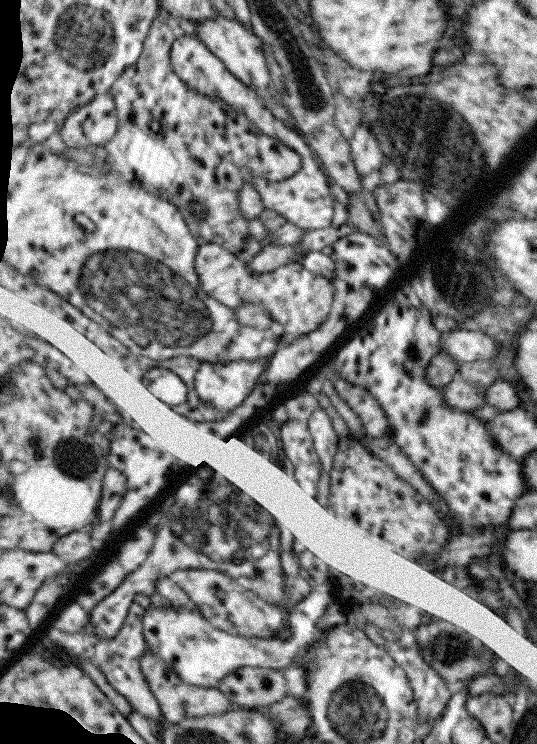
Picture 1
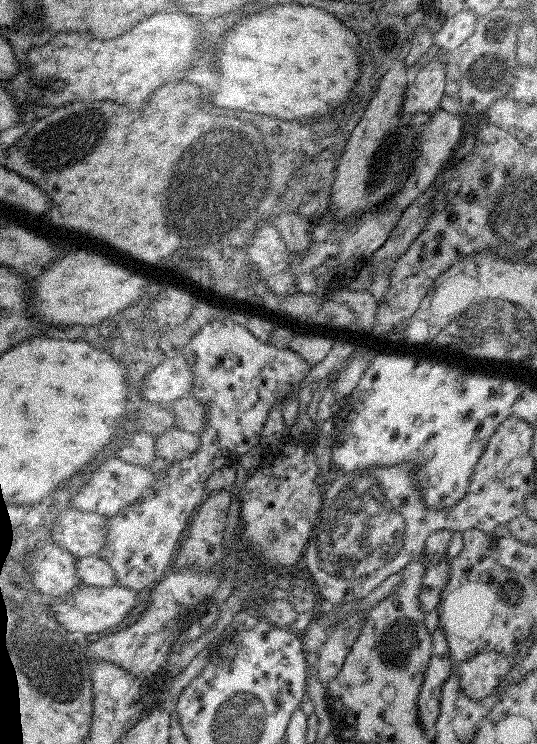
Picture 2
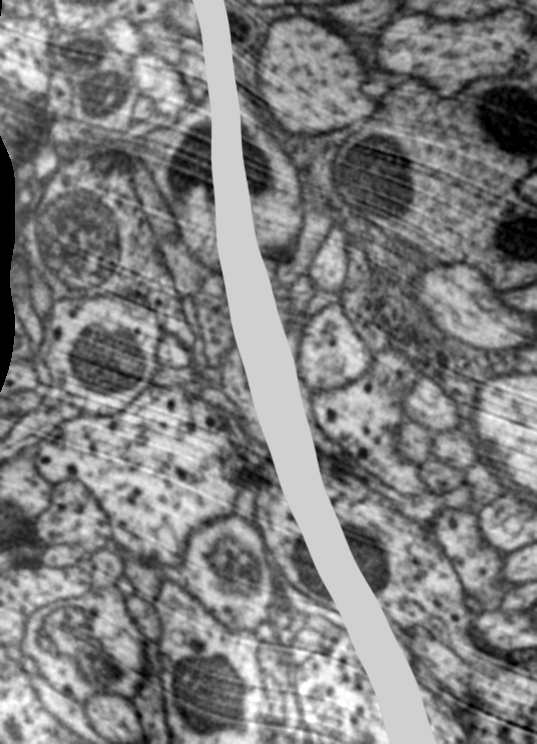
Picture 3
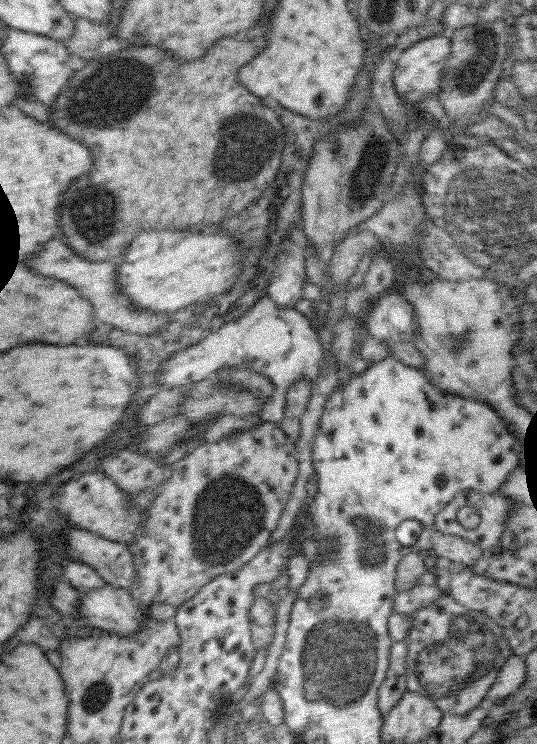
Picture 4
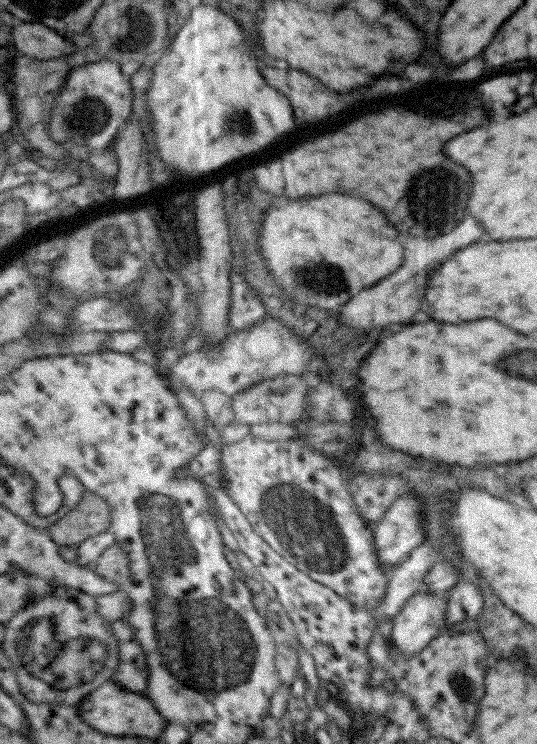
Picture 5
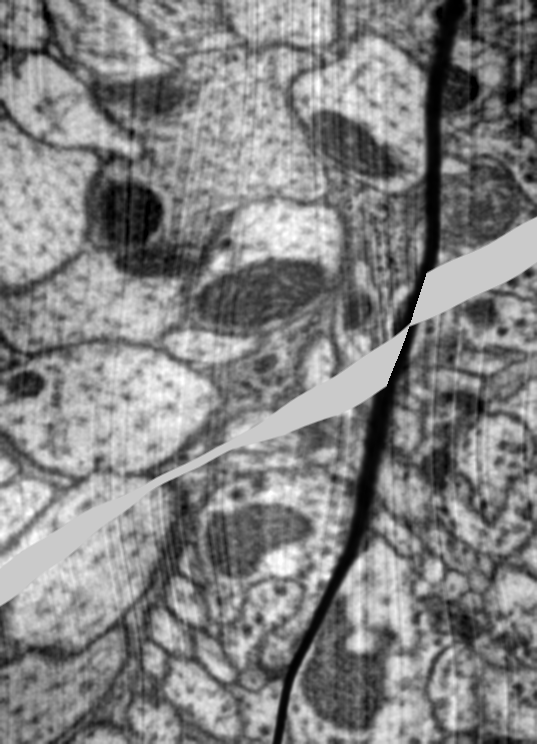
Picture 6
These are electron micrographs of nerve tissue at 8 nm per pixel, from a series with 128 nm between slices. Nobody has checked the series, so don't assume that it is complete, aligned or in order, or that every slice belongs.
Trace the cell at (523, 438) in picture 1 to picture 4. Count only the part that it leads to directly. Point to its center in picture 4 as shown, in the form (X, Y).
(88, 500)

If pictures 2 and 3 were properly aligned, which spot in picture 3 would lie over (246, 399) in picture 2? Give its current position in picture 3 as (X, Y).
(378, 426)

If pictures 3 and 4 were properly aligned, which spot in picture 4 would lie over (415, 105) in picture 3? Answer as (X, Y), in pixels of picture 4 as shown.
(199, 69)

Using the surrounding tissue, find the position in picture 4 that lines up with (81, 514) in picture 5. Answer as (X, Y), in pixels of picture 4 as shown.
(445, 531)

